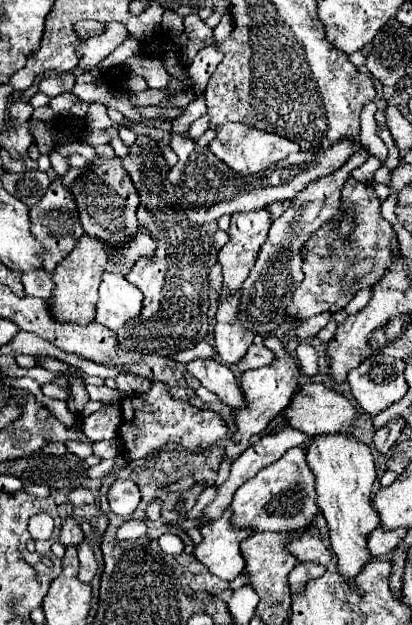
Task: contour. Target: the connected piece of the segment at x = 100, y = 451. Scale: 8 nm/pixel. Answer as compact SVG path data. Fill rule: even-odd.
M116 436L112 440L106 440L106 442L96 442L94 444L94 456L100 456L100 458L114 458L122 454L122 440Z

